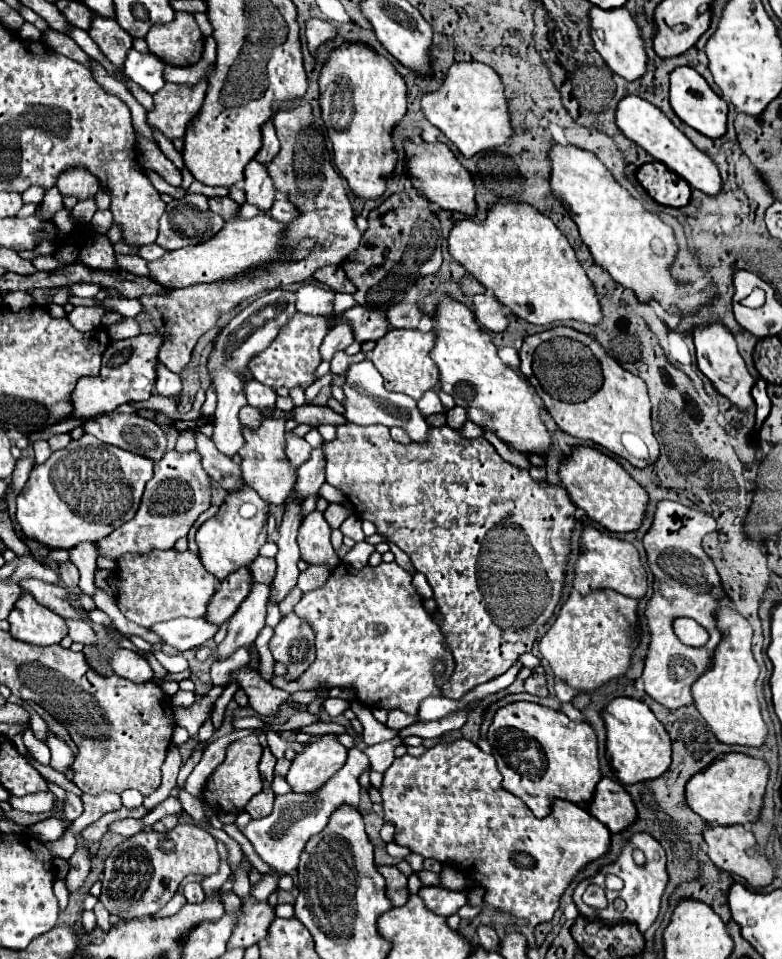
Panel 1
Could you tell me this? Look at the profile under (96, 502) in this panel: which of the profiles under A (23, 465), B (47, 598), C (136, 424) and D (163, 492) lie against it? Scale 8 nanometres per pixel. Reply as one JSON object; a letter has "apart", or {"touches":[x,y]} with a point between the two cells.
{"A":{"touches":[27,479]},"B":"apart","C":{"touches":[127,450]},"D":{"touches":[137,509]}}

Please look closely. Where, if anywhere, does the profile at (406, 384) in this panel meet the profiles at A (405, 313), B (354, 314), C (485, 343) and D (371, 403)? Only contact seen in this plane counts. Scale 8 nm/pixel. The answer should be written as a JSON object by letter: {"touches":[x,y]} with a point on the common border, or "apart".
{"A":{"touches":[403,328]},"B":{"touches":[383,335]},"C":{"touches":[431,357]},"D":{"touches":[383,381]}}

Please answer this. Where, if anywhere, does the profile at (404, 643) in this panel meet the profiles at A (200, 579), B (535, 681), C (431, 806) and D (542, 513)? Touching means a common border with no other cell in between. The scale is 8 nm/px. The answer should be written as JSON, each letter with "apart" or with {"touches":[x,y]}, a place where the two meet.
{"A":"apart","B":"apart","C":"apart","D":{"touches":[450,655]}}

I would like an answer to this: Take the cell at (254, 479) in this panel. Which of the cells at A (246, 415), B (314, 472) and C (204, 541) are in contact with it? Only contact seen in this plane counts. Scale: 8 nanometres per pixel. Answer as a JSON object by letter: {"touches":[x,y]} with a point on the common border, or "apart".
{"A":{"touches":[252,427]},"B":{"touches":[296,480]},"C":{"touches":[258,494]}}

